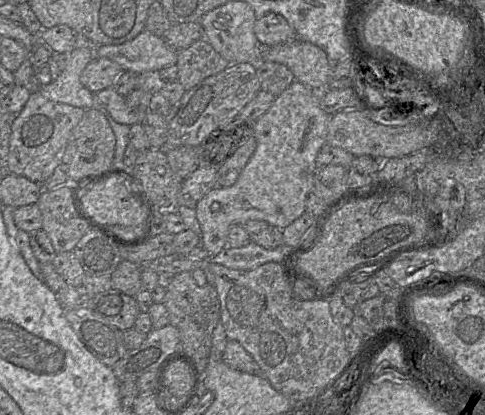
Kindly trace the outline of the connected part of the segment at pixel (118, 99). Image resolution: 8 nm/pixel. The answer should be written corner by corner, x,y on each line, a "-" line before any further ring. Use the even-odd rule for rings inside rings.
112,88
95,93
95,105
106,111
119,124
132,126
141,123
146,112
134,110
126,103
126,98

